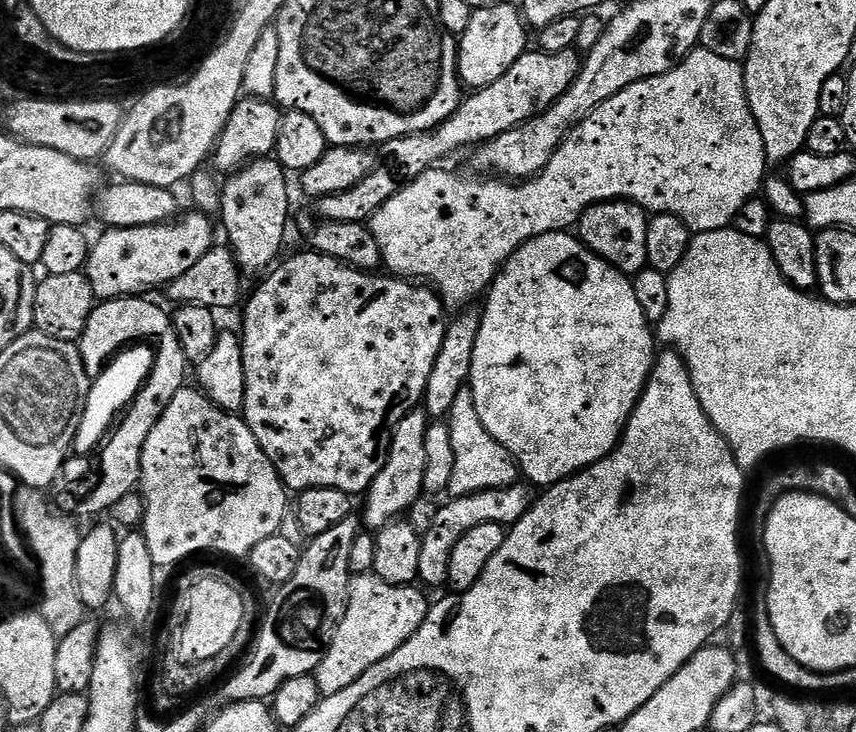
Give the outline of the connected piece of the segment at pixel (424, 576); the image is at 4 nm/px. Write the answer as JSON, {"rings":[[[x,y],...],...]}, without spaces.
{"rings":[[[517,482],[505,488],[495,488],[494,490],[484,490],[475,492],[469,496],[457,496],[440,504],[438,518],[434,518],[434,526],[430,530],[422,533],[420,545],[422,554],[418,558],[418,580],[421,585],[429,584],[432,588],[444,588],[448,582],[450,574],[450,558],[452,551],[458,542],[474,526],[486,526],[487,524],[503,524],[511,526],[517,524],[519,520],[532,509],[534,503],[533,489],[527,483]]]}

